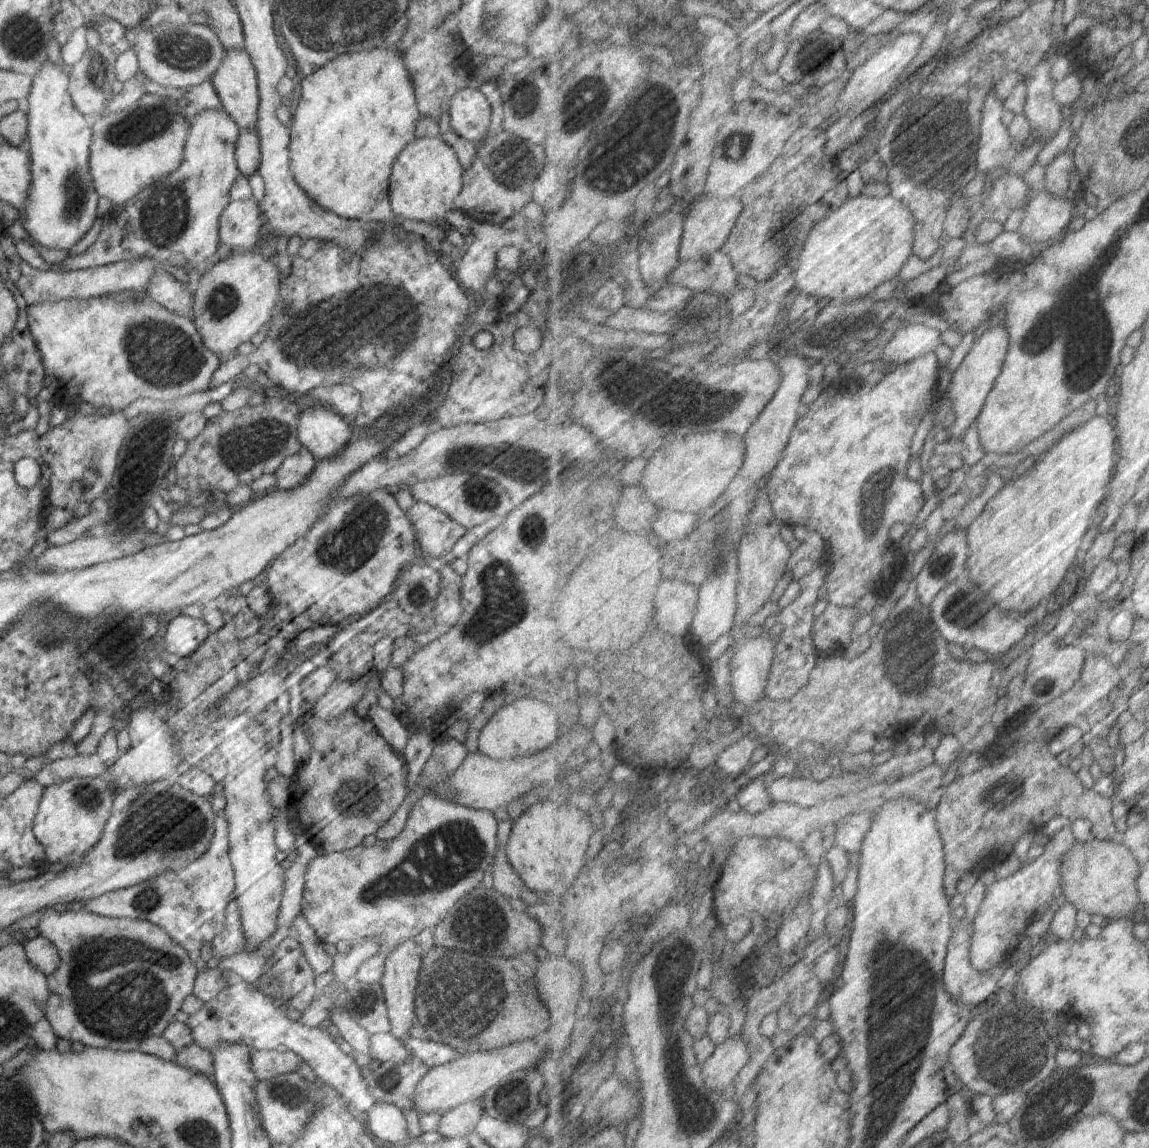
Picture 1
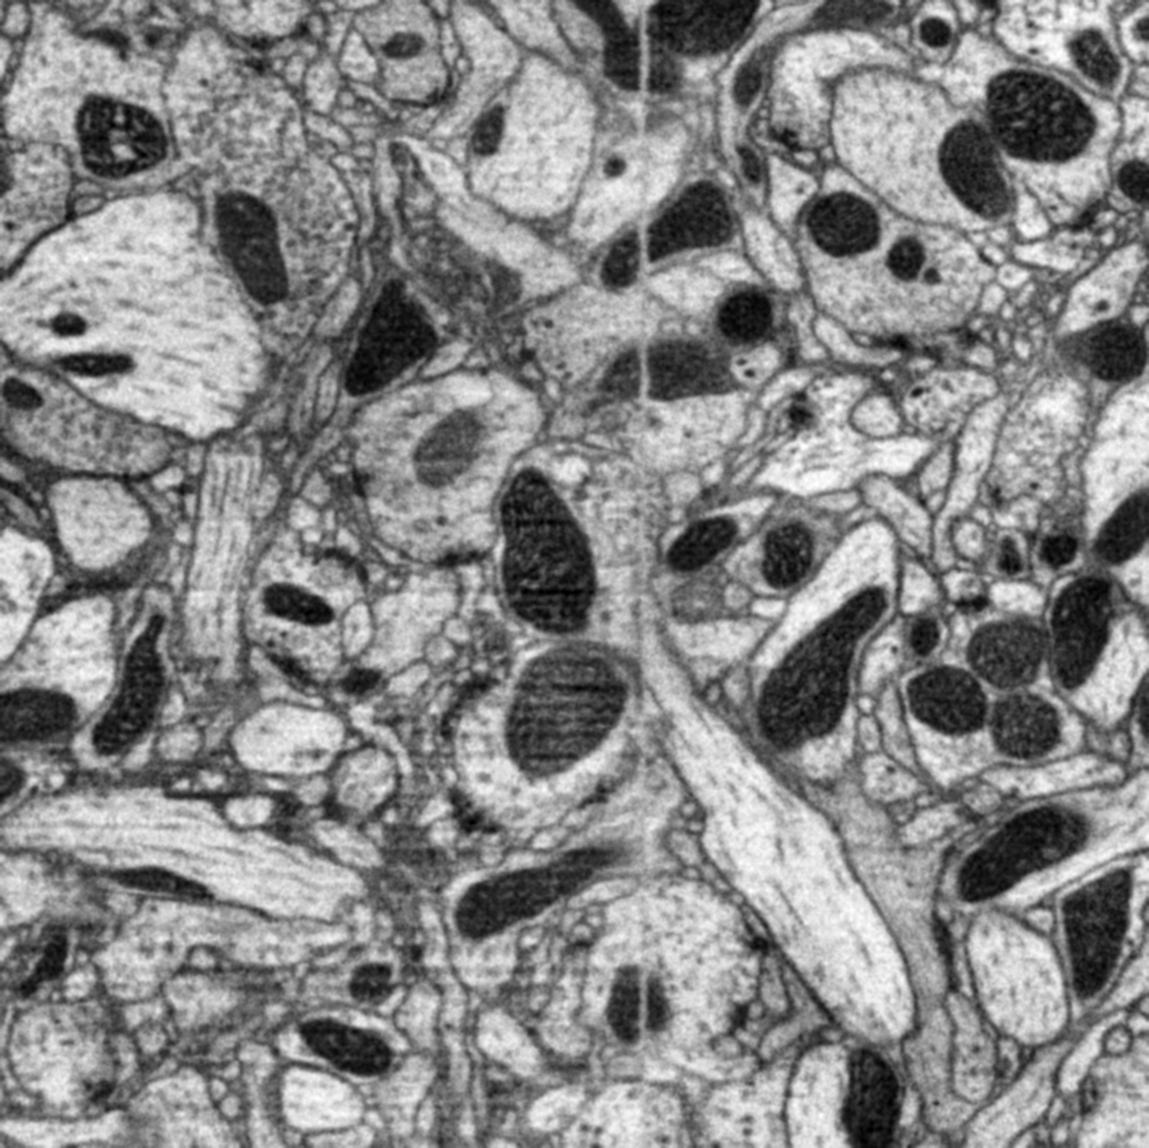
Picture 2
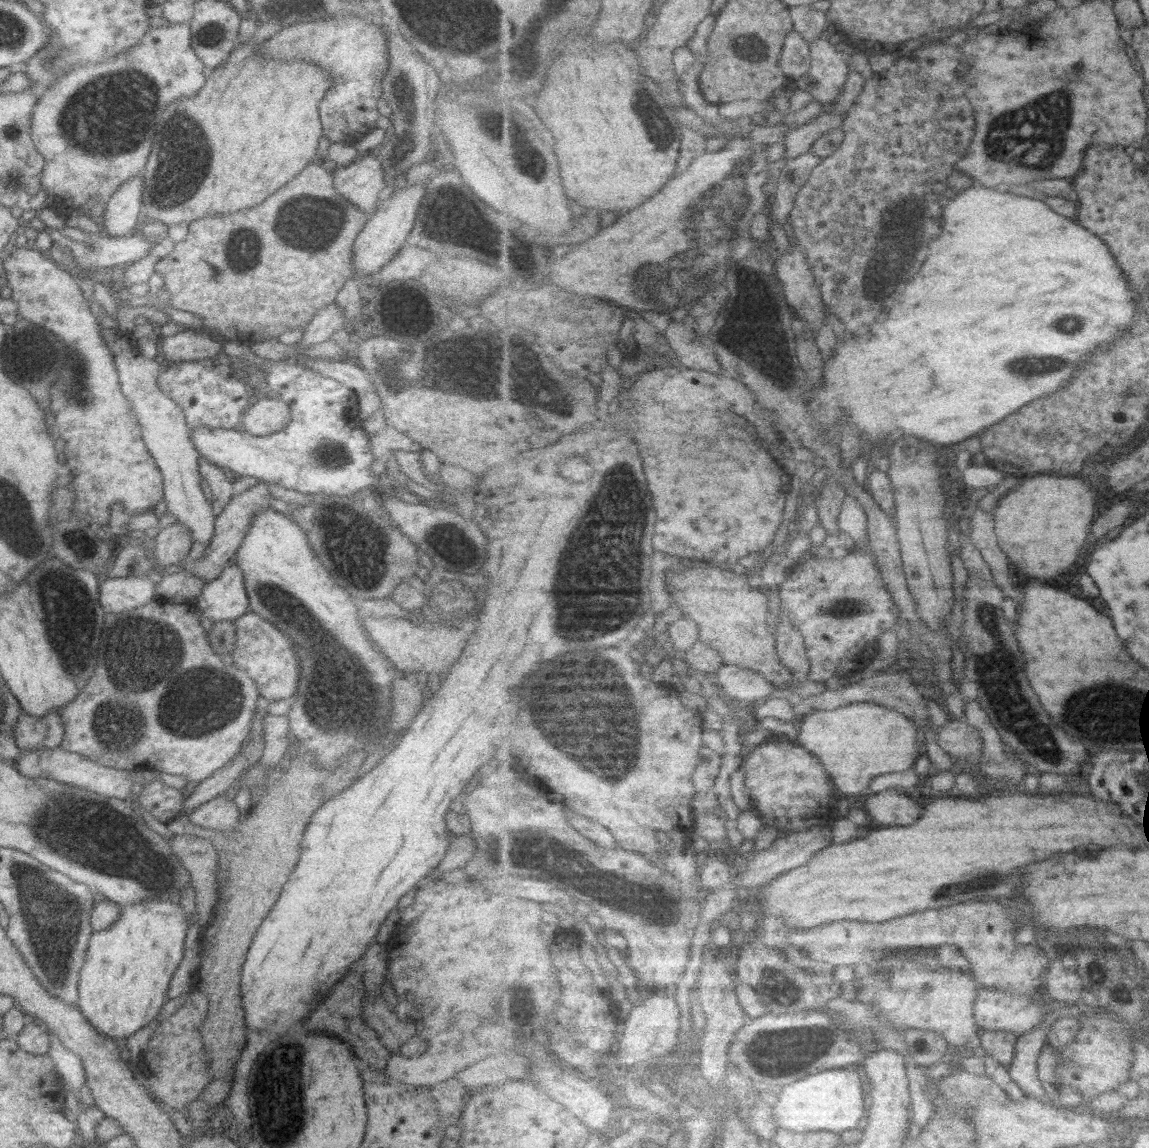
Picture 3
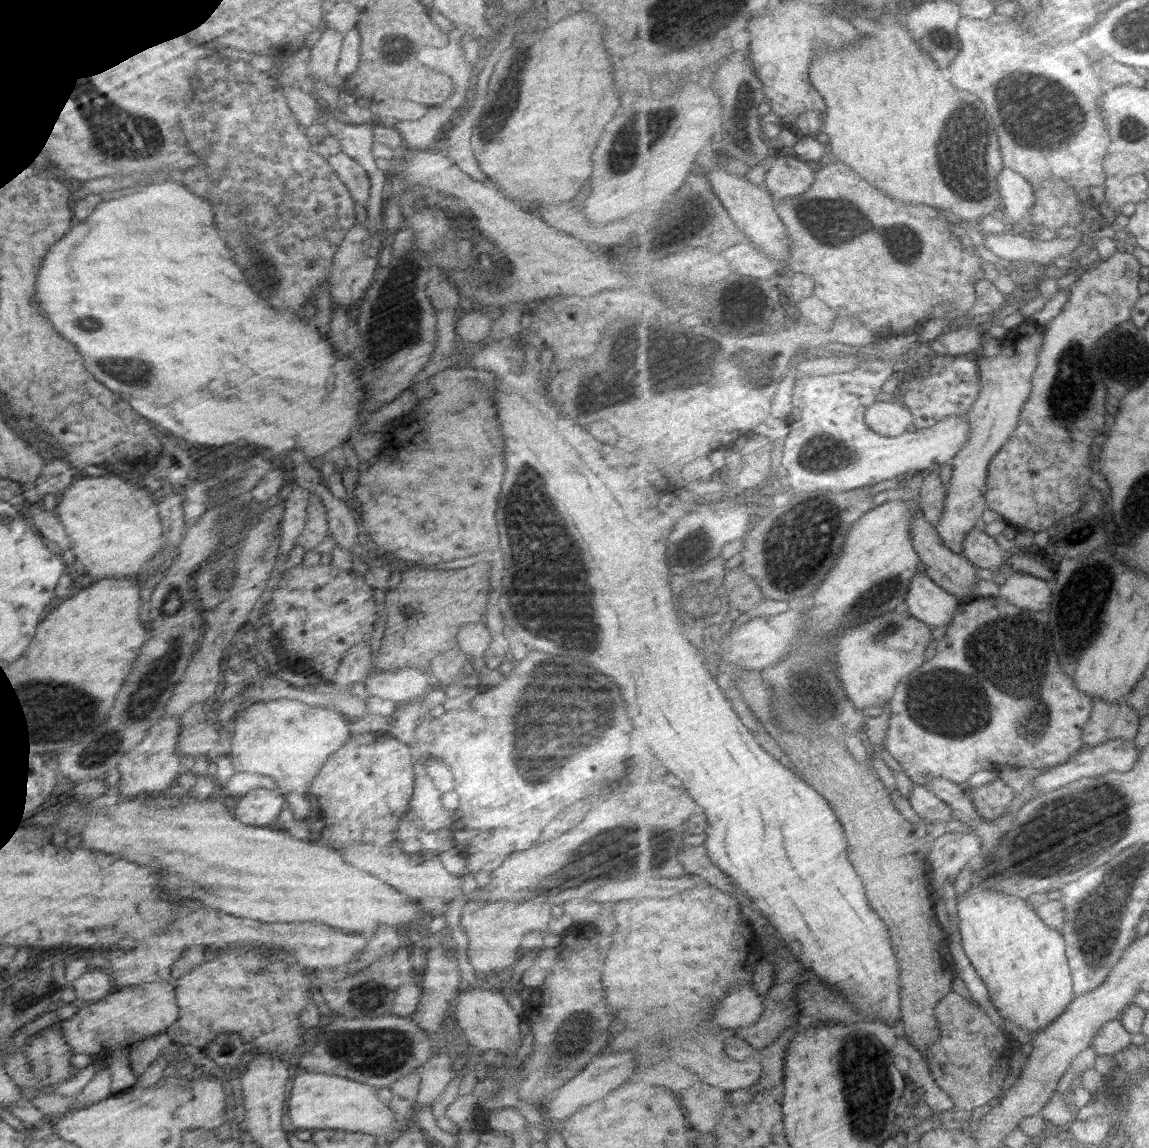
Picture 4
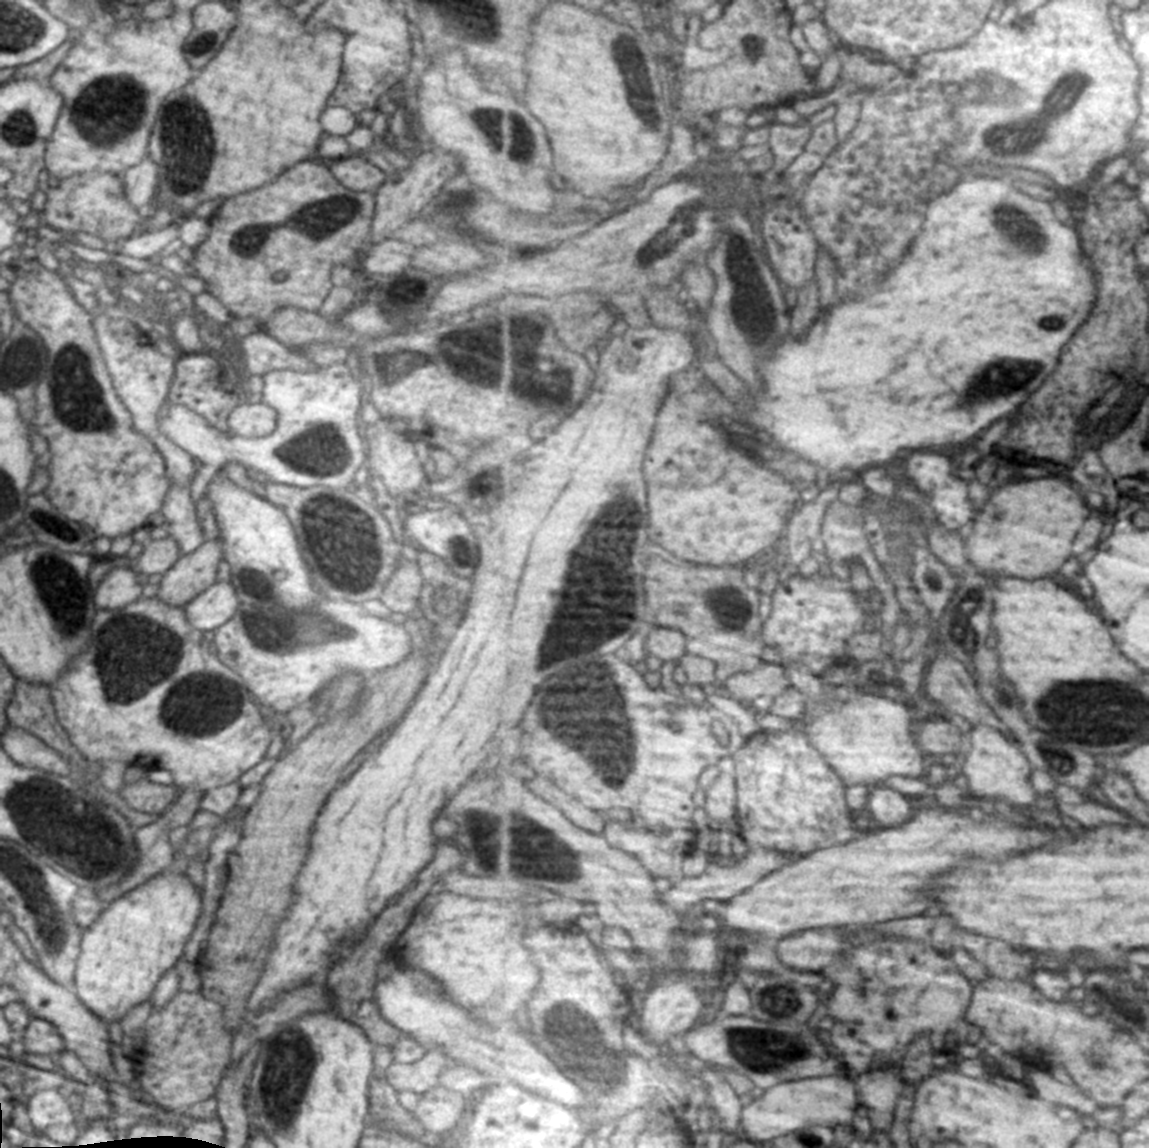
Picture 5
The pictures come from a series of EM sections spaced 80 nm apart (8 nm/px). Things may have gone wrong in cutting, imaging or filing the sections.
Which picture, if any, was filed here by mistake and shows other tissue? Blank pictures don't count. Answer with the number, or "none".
1

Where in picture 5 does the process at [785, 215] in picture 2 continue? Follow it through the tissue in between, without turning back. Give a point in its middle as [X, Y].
[353, 172]

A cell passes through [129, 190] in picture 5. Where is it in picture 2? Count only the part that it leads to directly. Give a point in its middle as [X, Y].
[1030, 222]

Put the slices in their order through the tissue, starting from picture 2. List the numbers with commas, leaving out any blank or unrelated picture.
2, 3, 4, 5

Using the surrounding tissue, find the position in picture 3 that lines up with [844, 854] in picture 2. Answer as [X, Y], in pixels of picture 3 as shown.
[304, 854]

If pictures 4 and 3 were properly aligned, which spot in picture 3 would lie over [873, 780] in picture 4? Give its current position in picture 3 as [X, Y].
[275, 780]

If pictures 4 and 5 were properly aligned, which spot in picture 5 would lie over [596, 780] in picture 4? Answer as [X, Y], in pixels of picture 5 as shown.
[552, 780]

